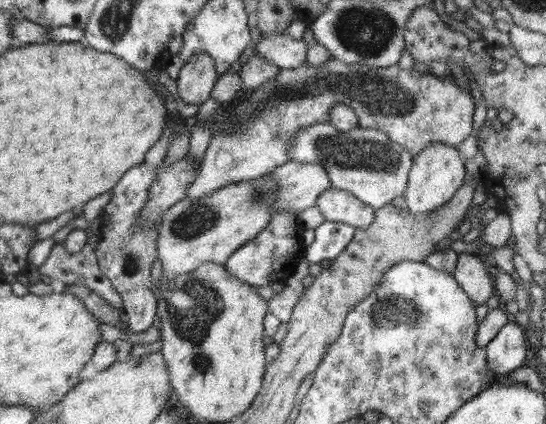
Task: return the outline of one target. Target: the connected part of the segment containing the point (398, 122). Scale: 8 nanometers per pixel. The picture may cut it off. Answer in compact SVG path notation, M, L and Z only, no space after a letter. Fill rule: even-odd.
M328 58L327 63L324 62L318 67L309 66L306 62L298 67L293 68L280 68L280 73L272 81L263 83L259 88L247 92L246 96L242 99L236 100L233 104L230 104L223 117L220 118L216 123L214 123L213 131L211 133L210 143L204 157L200 161L198 167L198 174L194 178L194 182L190 184L188 188L187 196L198 199L200 196L205 196L211 194L212 191L228 185L228 183L238 183L238 181L254 181L262 176L266 176L283 163L286 163L289 159L289 146L290 140L300 132L304 130L304 127L310 127L314 124L327 123L328 116L330 116L330 109L334 108L334 104L346 105L353 109L356 113L356 118L358 118L359 127L365 129L372 129L383 132L392 142L398 143L400 147L404 147L404 151L408 151L413 157L420 154L420 151L424 151L426 147L430 145L436 145L436 143L442 143L442 145L448 145L448 147L454 147L458 150L460 143L464 142L465 139L472 133L473 125L473 114L475 112L474 98L468 90L458 86L454 78L443 78L435 76L432 73L421 73L417 70L406 70L400 68L398 64L389 65L386 67L370 67L363 66L362 64L352 64L348 65L342 63L342 61L336 58Z

